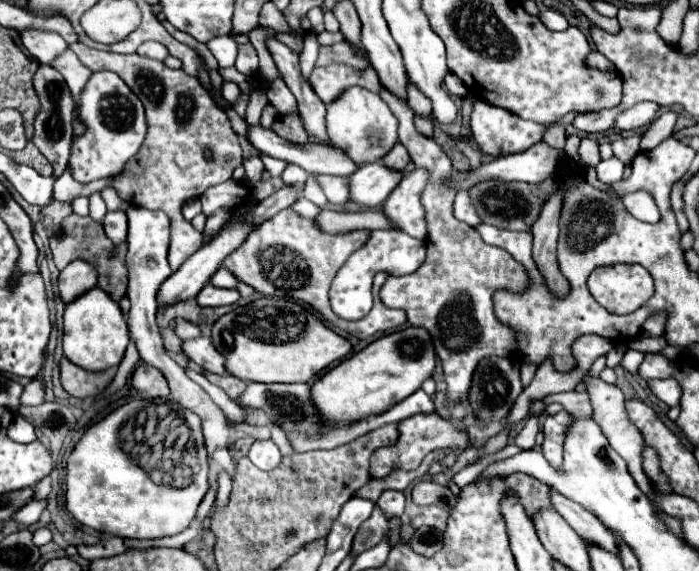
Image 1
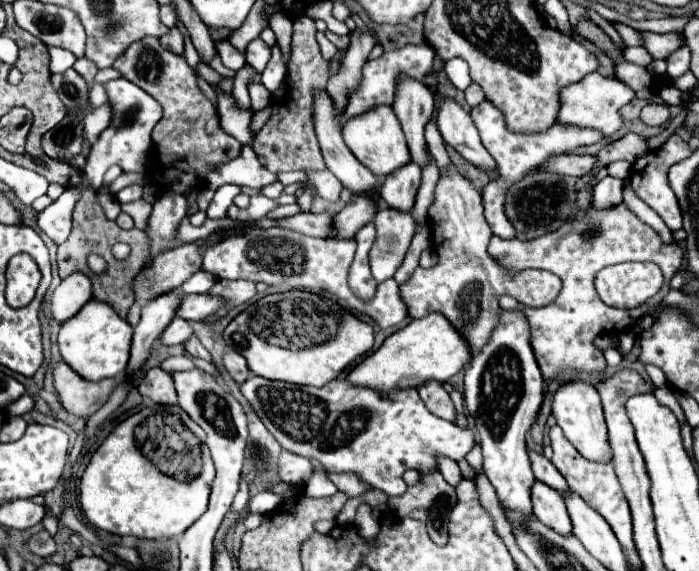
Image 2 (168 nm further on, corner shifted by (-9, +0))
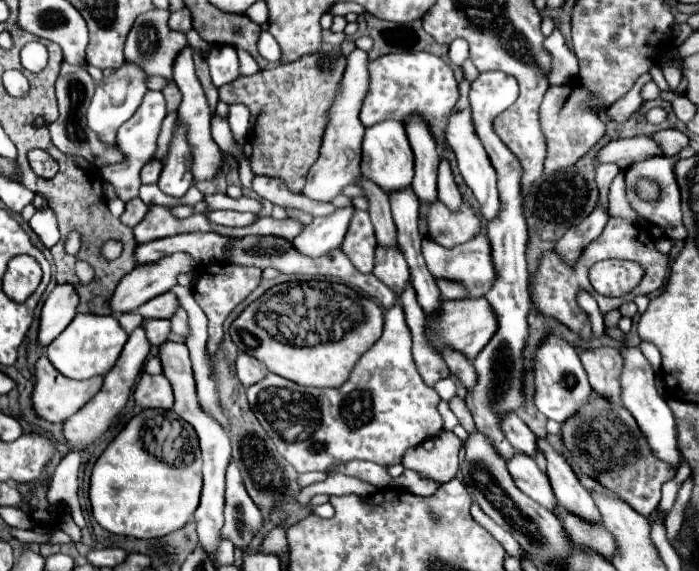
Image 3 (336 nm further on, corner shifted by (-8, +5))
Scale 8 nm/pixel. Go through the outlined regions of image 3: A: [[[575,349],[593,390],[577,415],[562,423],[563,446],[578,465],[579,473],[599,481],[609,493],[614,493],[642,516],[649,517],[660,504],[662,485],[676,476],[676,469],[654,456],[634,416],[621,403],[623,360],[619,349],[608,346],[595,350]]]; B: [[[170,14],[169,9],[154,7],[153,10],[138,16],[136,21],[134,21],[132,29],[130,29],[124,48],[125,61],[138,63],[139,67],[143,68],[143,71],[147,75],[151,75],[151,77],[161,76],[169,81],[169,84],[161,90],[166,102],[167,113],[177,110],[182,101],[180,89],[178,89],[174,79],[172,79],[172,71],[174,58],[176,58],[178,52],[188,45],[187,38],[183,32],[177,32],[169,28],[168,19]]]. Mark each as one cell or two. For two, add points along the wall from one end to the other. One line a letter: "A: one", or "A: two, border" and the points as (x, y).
A: two, border (593, 390), (605, 395), (613, 402), (620, 403)
B: one

